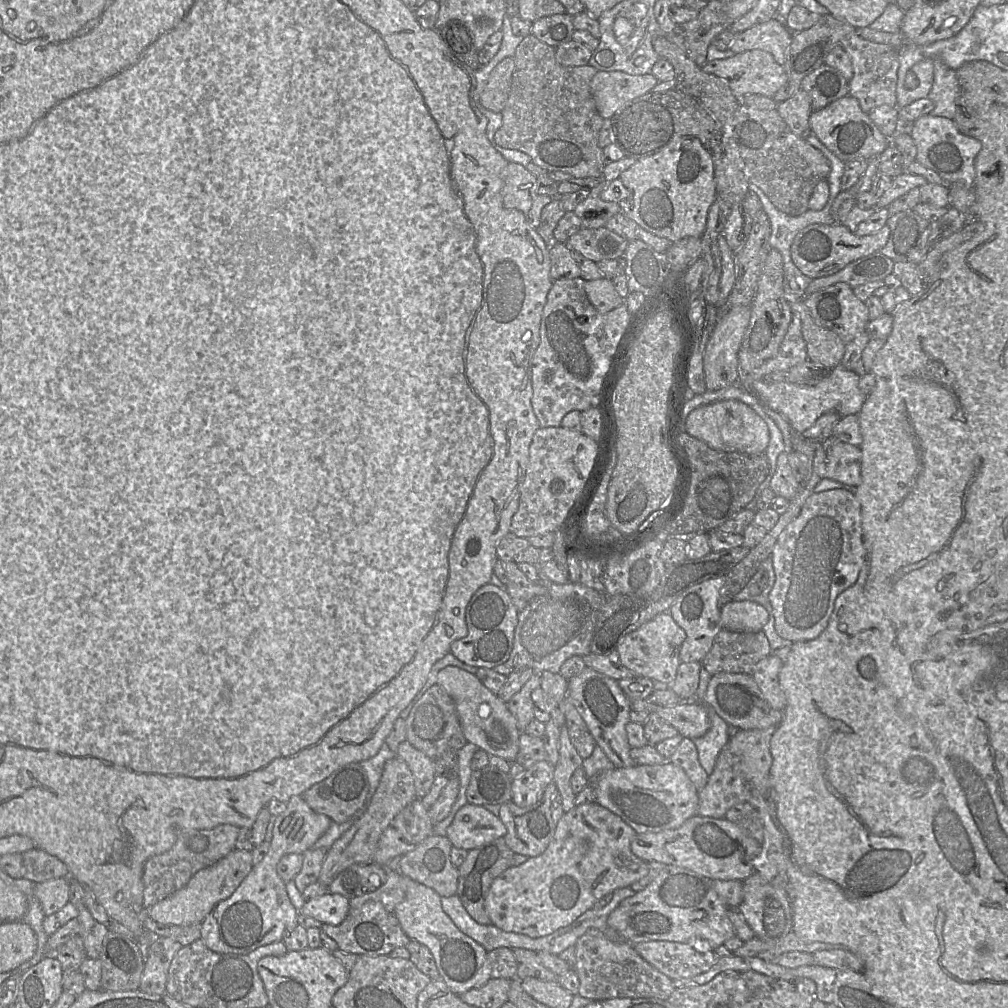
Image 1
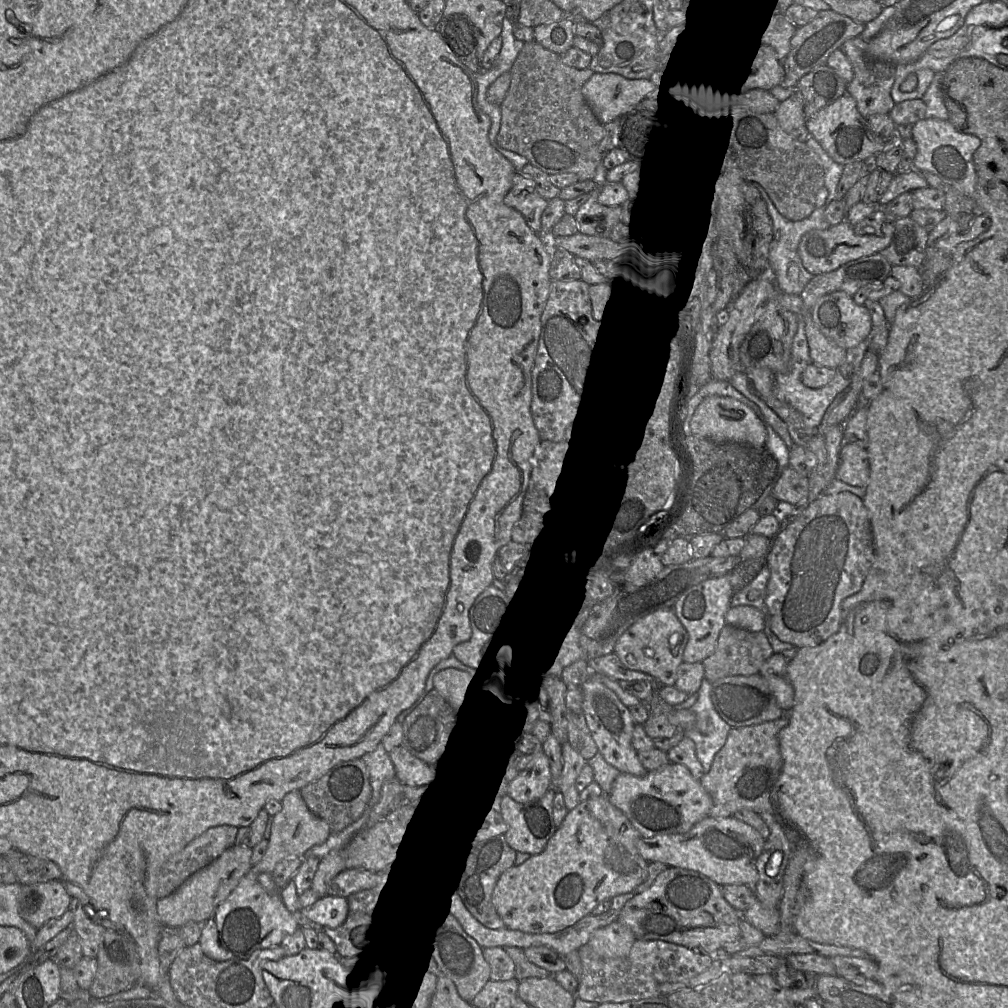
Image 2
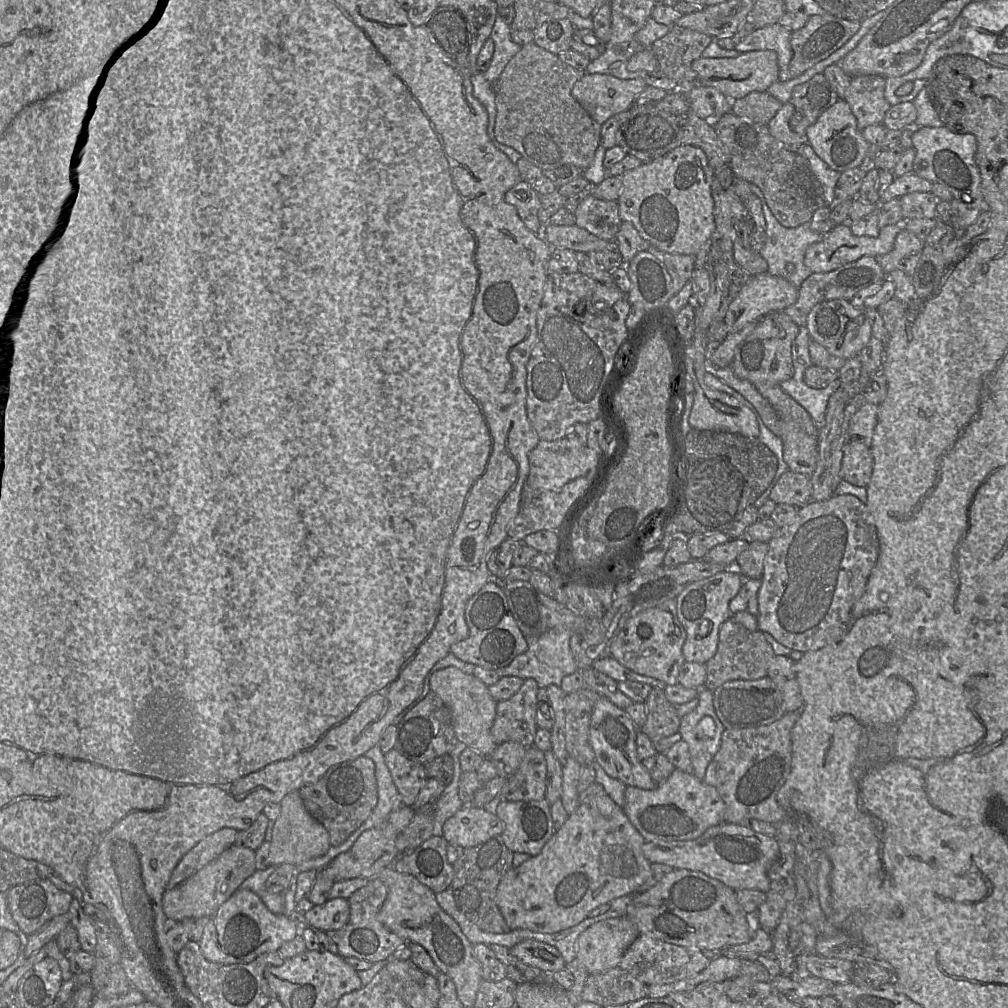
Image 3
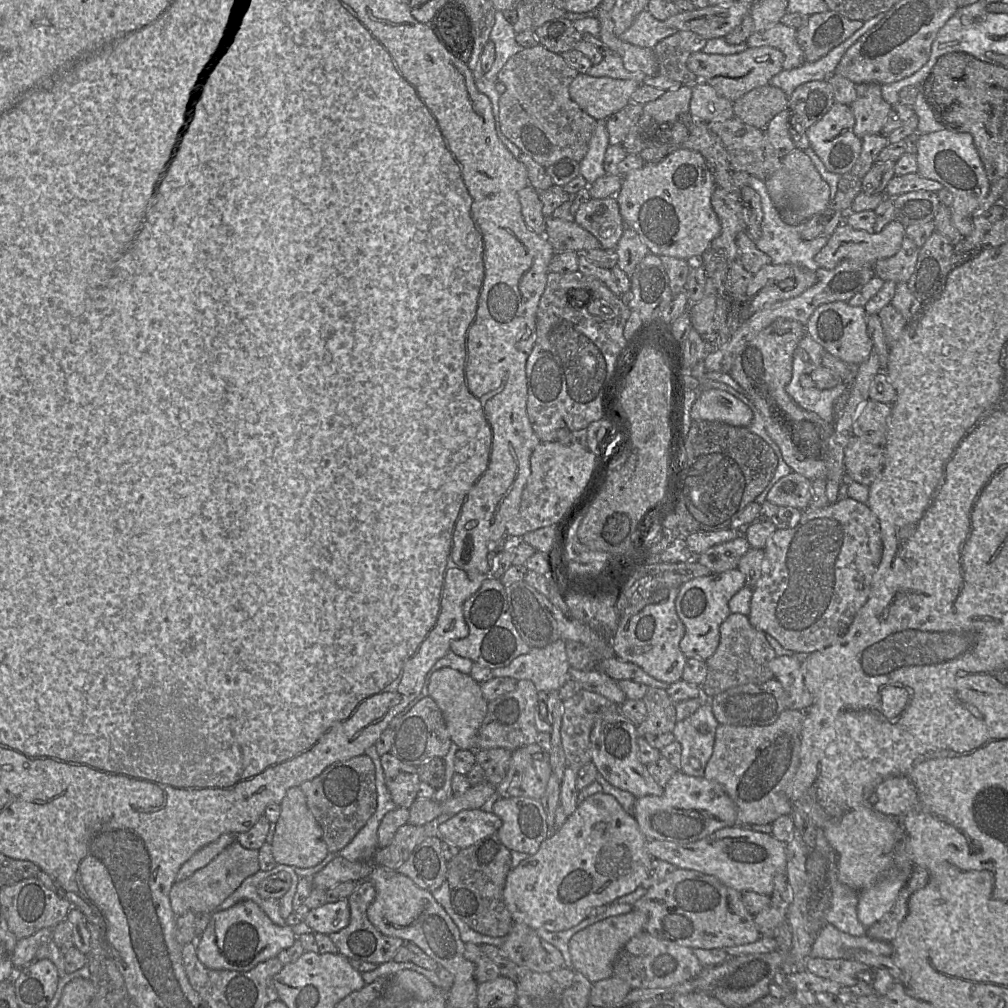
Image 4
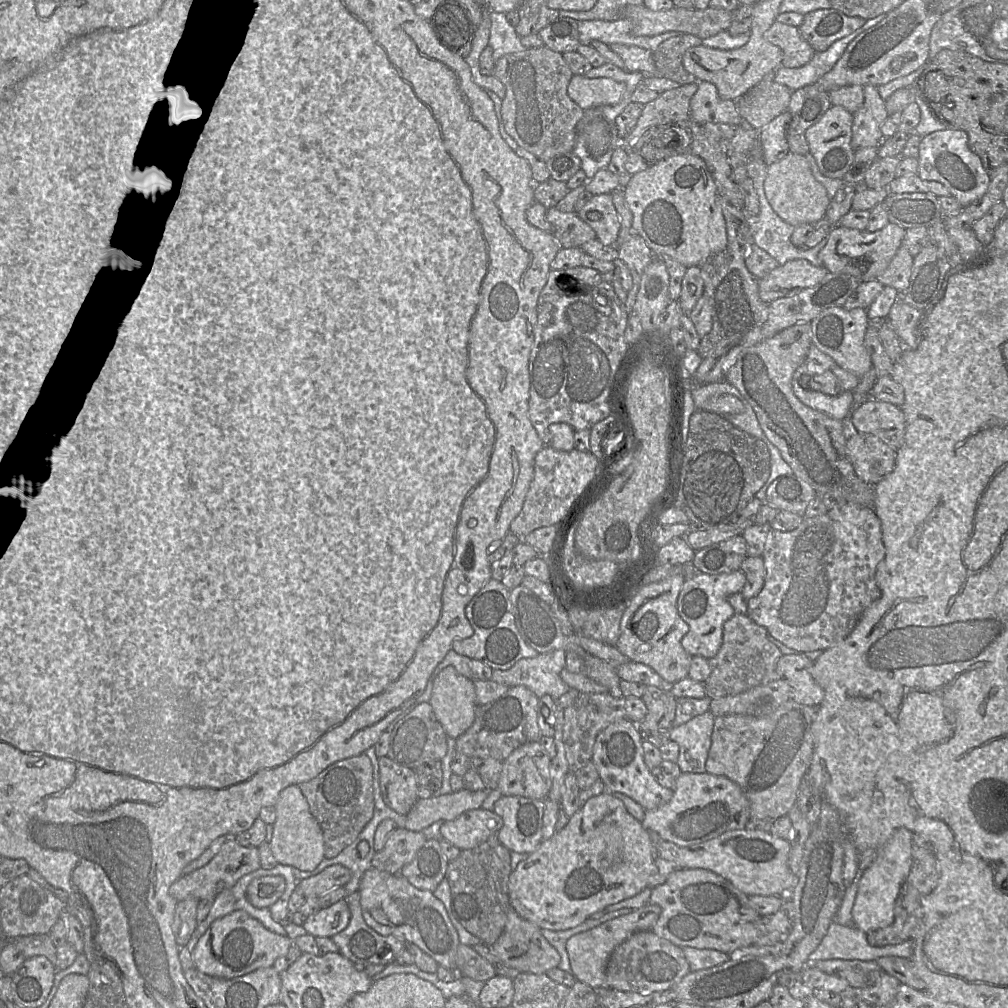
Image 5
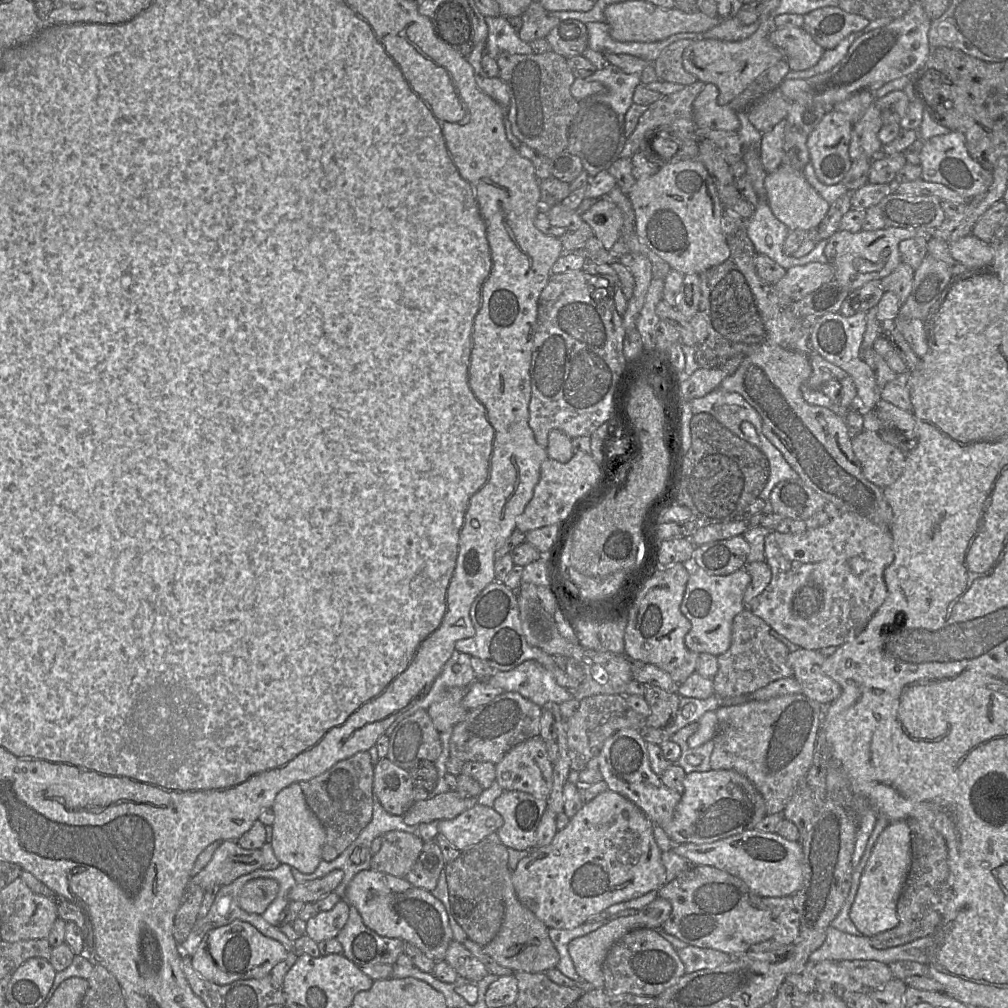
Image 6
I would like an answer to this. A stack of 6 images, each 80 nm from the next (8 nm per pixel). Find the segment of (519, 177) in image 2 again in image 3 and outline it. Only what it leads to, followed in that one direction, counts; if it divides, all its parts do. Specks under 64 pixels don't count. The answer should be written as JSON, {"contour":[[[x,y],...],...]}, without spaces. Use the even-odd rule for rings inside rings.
{"contour":[[[524,180],[518,182],[505,195],[508,204],[513,205],[527,228],[535,234],[543,233],[543,224],[538,212],[541,207],[540,195]]]}

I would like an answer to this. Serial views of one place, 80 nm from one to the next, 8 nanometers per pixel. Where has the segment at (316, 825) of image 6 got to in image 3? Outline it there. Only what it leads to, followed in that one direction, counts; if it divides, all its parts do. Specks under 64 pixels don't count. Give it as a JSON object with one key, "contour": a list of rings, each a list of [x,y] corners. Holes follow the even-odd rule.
{"contour":[[[298,790],[289,792],[280,804],[281,812],[275,820],[270,845],[270,864],[273,866],[281,864],[298,865],[309,859],[324,855],[331,847],[329,833],[307,811],[300,792]]]}

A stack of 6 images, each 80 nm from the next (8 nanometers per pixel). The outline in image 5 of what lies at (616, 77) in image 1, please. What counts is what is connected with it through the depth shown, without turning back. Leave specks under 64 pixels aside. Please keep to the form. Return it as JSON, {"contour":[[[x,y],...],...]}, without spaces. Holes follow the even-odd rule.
{"contour":[[[573,75],[568,85],[569,97],[583,110],[618,104],[626,91],[623,82],[611,78]]]}

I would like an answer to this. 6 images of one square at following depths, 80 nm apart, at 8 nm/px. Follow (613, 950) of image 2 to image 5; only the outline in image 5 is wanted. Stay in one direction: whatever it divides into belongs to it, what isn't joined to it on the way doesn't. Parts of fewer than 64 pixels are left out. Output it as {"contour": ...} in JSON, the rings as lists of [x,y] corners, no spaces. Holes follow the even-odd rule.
{"contour":[[[647,903],[632,912],[618,916],[605,923],[571,936],[566,942],[572,974],[594,989],[606,988],[606,967],[613,950],[638,931],[651,930],[661,913],[660,906]]]}

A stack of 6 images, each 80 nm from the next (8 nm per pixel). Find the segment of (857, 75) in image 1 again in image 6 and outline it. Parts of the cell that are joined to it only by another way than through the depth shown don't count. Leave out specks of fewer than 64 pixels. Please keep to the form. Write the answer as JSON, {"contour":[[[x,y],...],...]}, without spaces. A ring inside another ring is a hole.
{"contour":[[[874,102],[863,117],[853,124],[849,146],[852,161],[860,157],[874,159],[881,154],[883,144],[878,138],[878,133],[882,126],[881,113]]]}

